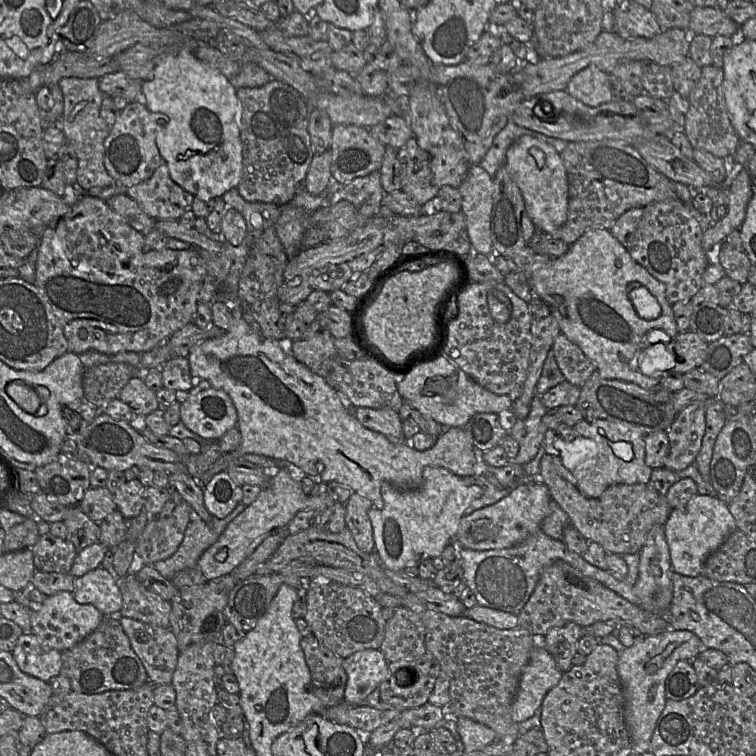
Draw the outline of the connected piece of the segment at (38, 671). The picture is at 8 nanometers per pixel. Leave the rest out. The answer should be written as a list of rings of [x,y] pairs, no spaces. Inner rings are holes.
[[[23,633],[11,652],[20,670],[45,682],[60,674],[62,652],[44,651],[34,633]]]

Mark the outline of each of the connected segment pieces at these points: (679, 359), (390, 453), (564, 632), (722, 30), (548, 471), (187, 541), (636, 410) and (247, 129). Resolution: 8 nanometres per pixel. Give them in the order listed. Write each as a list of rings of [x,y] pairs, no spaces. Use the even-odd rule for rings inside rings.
[[[652,330],[647,334],[646,342],[652,344],[656,341],[662,341],[670,348],[676,358],[672,371],[681,375],[704,363],[709,345],[691,330],[679,332],[674,339],[664,331]]]
[[[233,309],[232,310],[233,319],[232,323],[228,329],[224,331],[224,333],[212,339],[204,340],[196,345],[194,345],[189,353],[188,353],[188,360],[190,371],[194,379],[204,379],[207,380],[212,387],[221,389],[225,391],[232,399],[235,408],[237,410],[237,428],[241,434],[241,442],[239,447],[235,451],[231,451],[229,453],[224,453],[218,457],[218,459],[200,476],[200,478],[194,478],[199,482],[201,487],[203,488],[212,478],[214,475],[221,471],[226,471],[229,464],[239,458],[243,454],[259,454],[264,455],[276,460],[284,460],[288,461],[298,467],[300,467],[306,474],[309,474],[314,477],[319,477],[321,482],[340,482],[351,488],[353,492],[356,492],[362,496],[367,497],[373,504],[373,507],[381,509],[384,506],[384,502],[382,499],[381,494],[381,487],[384,483],[389,483],[396,487],[399,490],[413,490],[418,488],[422,483],[423,478],[423,470],[427,466],[434,466],[434,467],[443,467],[453,474],[459,477],[465,476],[472,476],[479,471],[480,463],[479,454],[477,450],[474,448],[472,444],[472,438],[470,434],[465,430],[465,428],[447,428],[444,432],[436,438],[435,444],[428,450],[419,451],[414,449],[410,445],[410,441],[406,441],[405,443],[401,444],[394,444],[392,443],[386,436],[381,433],[372,431],[366,427],[364,427],[354,416],[353,413],[349,412],[343,405],[340,397],[338,396],[337,391],[332,388],[324,378],[318,376],[317,374],[310,371],[305,365],[297,361],[291,353],[289,353],[286,347],[283,347],[282,342],[273,341],[263,336],[255,335],[250,327],[249,324],[243,318],[242,309]]]
[[[566,623],[550,629],[538,641],[543,643],[559,670],[564,673],[573,666],[572,660],[577,652],[578,641],[584,635],[592,635],[592,625],[583,627],[575,623]]]
[[[695,7],[691,13],[688,31],[713,38],[717,35],[731,37],[740,26],[718,7]]]
[[[547,453],[541,458],[540,480],[548,487],[552,499],[569,516],[571,525],[587,541],[598,543],[608,554],[640,553],[651,528],[654,525],[663,526],[673,509],[666,496],[648,484],[612,485],[600,497],[588,498],[561,474],[553,456]]]
[[[241,502],[227,517],[223,519],[213,517],[210,523],[204,522],[191,510],[190,522],[177,551],[168,559],[154,563],[153,568],[166,579],[172,579],[179,572],[194,569],[201,554],[217,541],[227,525],[245,507]]]
[[[595,370],[591,377],[580,387],[577,409],[583,420],[606,419],[628,422],[644,433],[667,431],[677,415],[673,406],[674,393],[661,385],[644,389],[634,383],[617,379],[604,379]]]
[[[274,78],[261,87],[237,89],[237,97],[241,105],[243,174],[236,189],[248,202],[288,204],[316,154],[308,131],[310,104],[293,87]]]

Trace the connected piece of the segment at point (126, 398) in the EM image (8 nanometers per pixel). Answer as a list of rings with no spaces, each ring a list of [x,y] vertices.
[[[137,376],[132,377],[123,387],[118,399],[130,406],[139,417],[145,417],[159,408],[156,392]]]

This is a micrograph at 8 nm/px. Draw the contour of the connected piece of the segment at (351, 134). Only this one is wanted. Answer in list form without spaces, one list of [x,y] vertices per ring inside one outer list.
[[[334,125],[331,152],[332,178],[344,186],[358,177],[379,171],[386,145],[370,130],[354,125]]]

